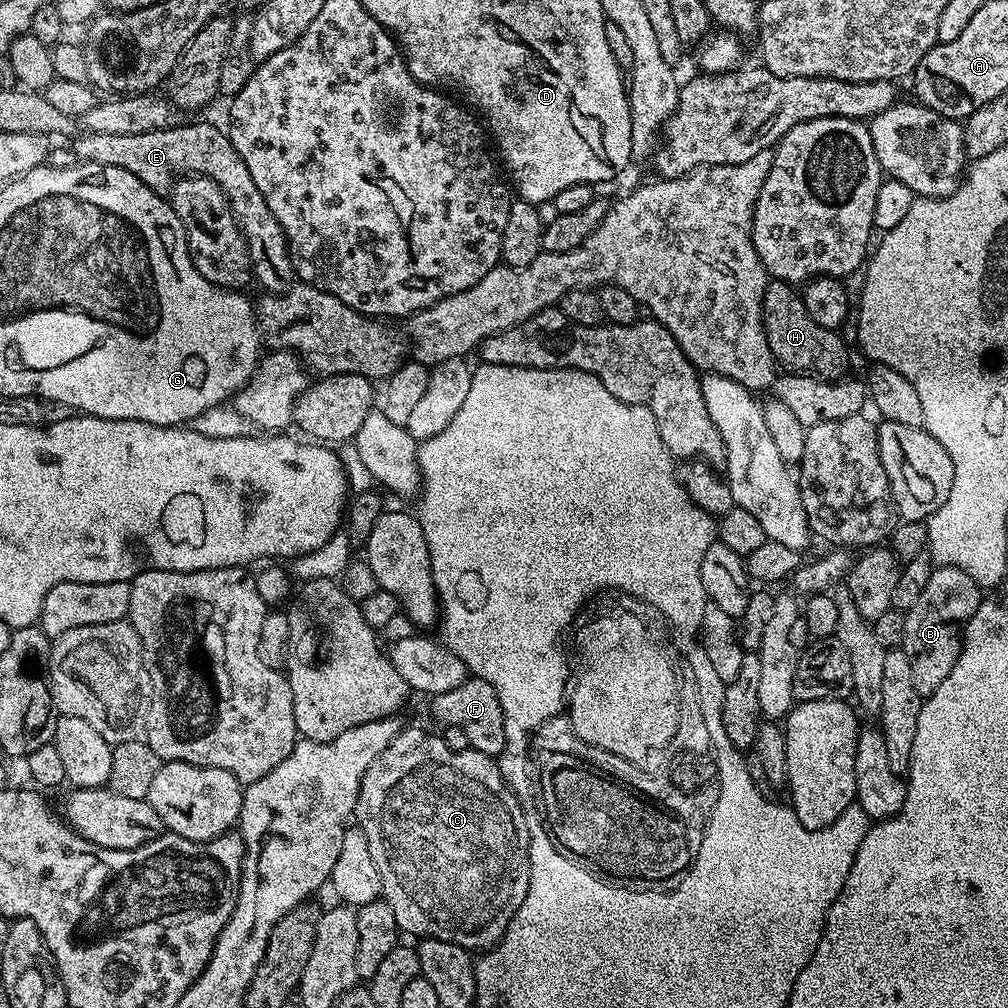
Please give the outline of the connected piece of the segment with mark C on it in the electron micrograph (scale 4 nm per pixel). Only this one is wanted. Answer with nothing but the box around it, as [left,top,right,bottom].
[354,727,532,950]

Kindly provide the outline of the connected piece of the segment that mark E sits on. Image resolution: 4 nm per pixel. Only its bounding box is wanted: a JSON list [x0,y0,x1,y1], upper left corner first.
[70,124,298,294]

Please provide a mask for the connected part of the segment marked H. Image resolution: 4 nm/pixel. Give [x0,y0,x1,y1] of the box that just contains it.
[763,279,848,382]

